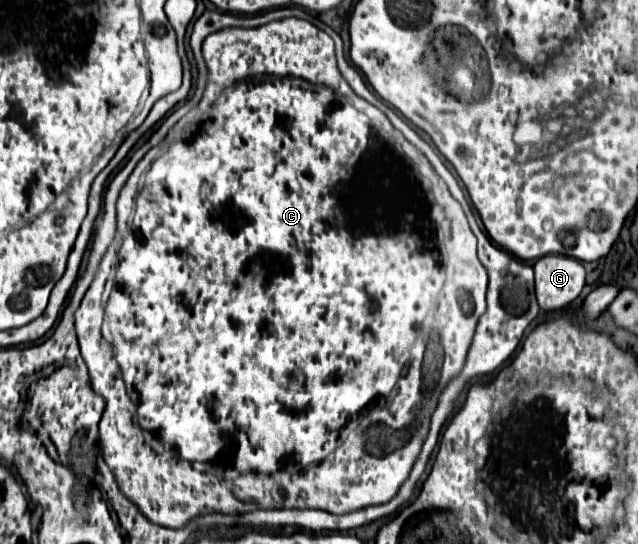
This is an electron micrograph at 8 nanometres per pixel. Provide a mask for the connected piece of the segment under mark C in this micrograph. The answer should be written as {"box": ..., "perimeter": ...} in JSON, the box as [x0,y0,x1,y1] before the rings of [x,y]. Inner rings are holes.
{"box":[76,18,488,528],"perimeter":[[[284,18],[284,20],[276,20],[276,22],[270,22],[270,24],[264,24],[264,26],[258,26],[258,28],[224,28],[224,30],[218,30],[214,34],[210,34],[206,40],[204,40],[204,46],[202,46],[202,54],[204,54],[204,60],[206,60],[206,66],[208,66],[208,84],[206,84],[206,90],[204,90],[204,96],[198,103],[196,108],[193,108],[190,113],[187,113],[182,119],[180,119],[176,125],[169,131],[165,139],[154,148],[150,149],[147,154],[139,161],[132,174],[128,178],[126,184],[122,188],[117,204],[117,225],[120,230],[120,218],[118,214],[128,214],[134,218],[132,220],[132,226],[128,228],[128,236],[124,236],[124,240],[118,240],[118,264],[116,264],[116,272],[114,272],[114,280],[116,280],[116,288],[110,292],[108,296],[108,302],[104,302],[102,294],[104,294],[104,286],[108,282],[108,276],[110,272],[108,270],[100,270],[100,265],[96,274],[98,274],[98,280],[93,280],[89,289],[87,290],[84,298],[82,299],[82,306],[78,308],[76,312],[76,332],[78,332],[78,342],[80,342],[80,350],[82,350],[82,358],[90,370],[90,380],[92,380],[92,388],[104,396],[106,400],[106,410],[102,414],[102,420],[100,420],[100,438],[102,438],[102,446],[104,446],[104,460],[106,464],[110,466],[110,470],[114,472],[116,476],[116,482],[120,486],[120,490],[126,494],[128,500],[132,500],[140,512],[152,520],[154,524],[160,524],[160,526],[166,526],[166,528],[184,528],[188,522],[192,522],[196,516],[202,516],[202,514],[212,514],[212,512],[220,512],[220,514],[230,514],[230,516],[236,516],[236,514],[246,514],[246,512],[254,512],[254,510],[272,510],[272,508],[314,508],[314,510],[326,510],[330,514],[346,514],[346,512],[352,512],[352,510],[360,510],[360,508],[366,508],[366,506],[374,506],[374,504],[384,504],[388,502],[400,488],[400,482],[404,482],[408,478],[408,472],[422,448],[422,440],[428,432],[428,424],[430,424],[430,416],[436,408],[436,402],[438,402],[438,394],[444,390],[444,386],[450,382],[452,376],[456,376],[456,372],[460,372],[462,364],[464,364],[464,356],[470,348],[470,342],[472,342],[472,336],[474,336],[474,330],[476,330],[476,320],[480,318],[480,314],[484,314],[484,308],[486,308],[486,292],[472,292],[472,288],[468,288],[468,284],[472,284],[472,278],[480,280],[480,284],[488,284],[488,276],[484,276],[484,266],[480,264],[478,256],[476,256],[476,236],[472,234],[472,230],[469,228],[467,218],[461,205],[451,196],[444,182],[436,174],[432,166],[428,164],[428,160],[424,160],[424,156],[420,156],[420,152],[416,152],[416,148],[412,148],[412,144],[408,144],[400,132],[396,132],[390,124],[388,124],[388,118],[378,110],[374,108],[372,104],[366,102],[366,100],[357,96],[349,84],[344,80],[340,74],[340,70],[336,68],[336,56],[334,56],[334,42],[332,38],[322,32],[320,28],[316,28],[314,24],[310,24],[308,20],[300,20],[300,18]],[[207,94],[208,96],[214,96],[214,94],[220,94],[218,100],[210,106],[210,110],[207,110]],[[426,198],[428,201],[428,208],[430,208],[430,219],[434,223],[437,237],[437,250],[439,253],[439,261],[436,260],[436,248],[434,248],[434,228],[432,228],[432,222],[424,216],[428,214],[428,208],[424,206],[426,204]],[[436,340],[440,344],[442,350],[426,350],[428,341]],[[296,370],[302,370],[304,374],[304,382],[294,380],[292,382],[292,374]],[[362,416],[368,416],[370,418],[370,426],[362,432],[362,438],[364,438],[364,450],[360,454],[336,454],[336,458],[332,462],[324,462],[328,458],[328,454],[332,454],[332,448],[336,448],[338,444],[338,436],[344,428],[356,428],[360,418]],[[276,472],[296,472],[296,474],[302,474],[296,478],[296,488],[284,488],[284,484],[280,484],[280,476],[276,476]]]}

